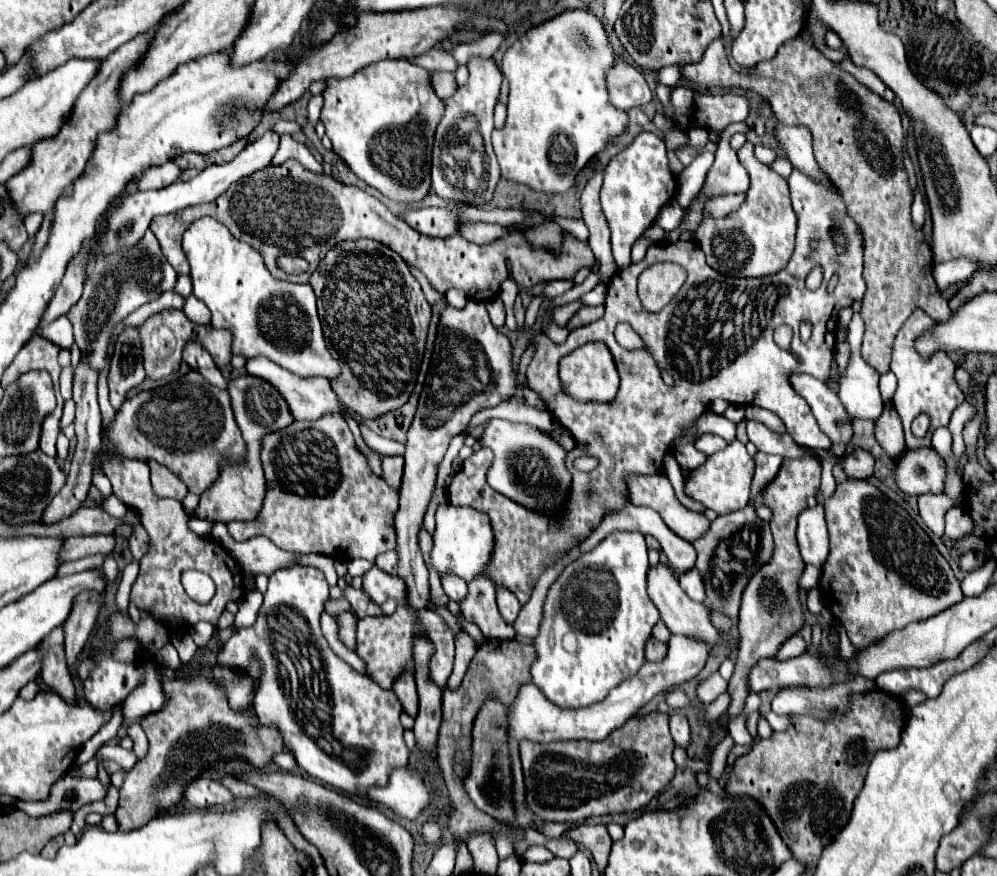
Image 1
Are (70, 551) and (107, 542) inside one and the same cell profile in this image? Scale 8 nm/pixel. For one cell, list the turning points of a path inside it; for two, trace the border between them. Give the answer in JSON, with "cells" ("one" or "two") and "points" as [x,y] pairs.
{"cells":"one","points":[[88,543]]}

